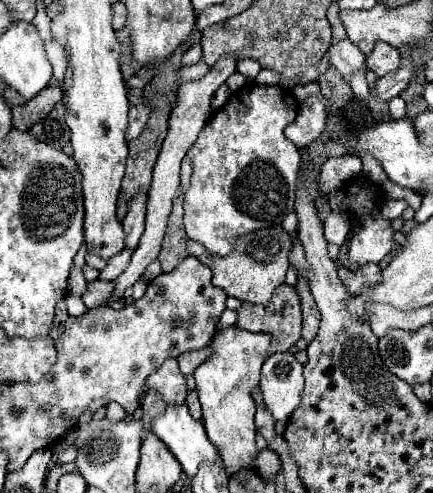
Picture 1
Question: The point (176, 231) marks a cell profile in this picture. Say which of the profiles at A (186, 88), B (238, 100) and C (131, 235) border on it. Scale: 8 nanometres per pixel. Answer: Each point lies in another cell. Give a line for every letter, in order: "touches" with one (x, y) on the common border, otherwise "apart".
A: touches (166, 226)
B: touches (182, 218)
C: apart

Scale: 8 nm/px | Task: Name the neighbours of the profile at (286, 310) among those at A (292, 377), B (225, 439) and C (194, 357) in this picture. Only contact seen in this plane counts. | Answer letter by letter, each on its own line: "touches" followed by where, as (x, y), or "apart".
A: touches (280, 351)
B: touches (258, 331)
C: apart

